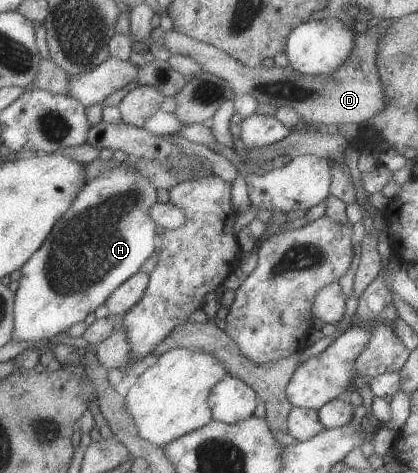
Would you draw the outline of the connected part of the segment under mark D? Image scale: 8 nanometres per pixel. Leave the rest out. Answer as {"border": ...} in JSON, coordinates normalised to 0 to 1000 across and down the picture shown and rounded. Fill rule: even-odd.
{"border":[[[900,53],[876,57],[873,68],[849,72],[847,104],[833,116],[833,125],[799,154],[785,154],[785,159],[708,154],[691,137],[684,142],[653,137],[644,144],[629,137],[589,142],[529,104],[469,87],[416,63],[392,68],[392,99],[409,114],[464,125],[483,142],[483,152],[512,156],[543,171],[562,199],[600,201],[617,218],[641,218],[660,228],[703,230],[732,260],[804,266],[813,260],[847,260],[854,264],[885,252],[904,235],[914,235],[923,222],[897,135],[902,91],[911,76]]]}

